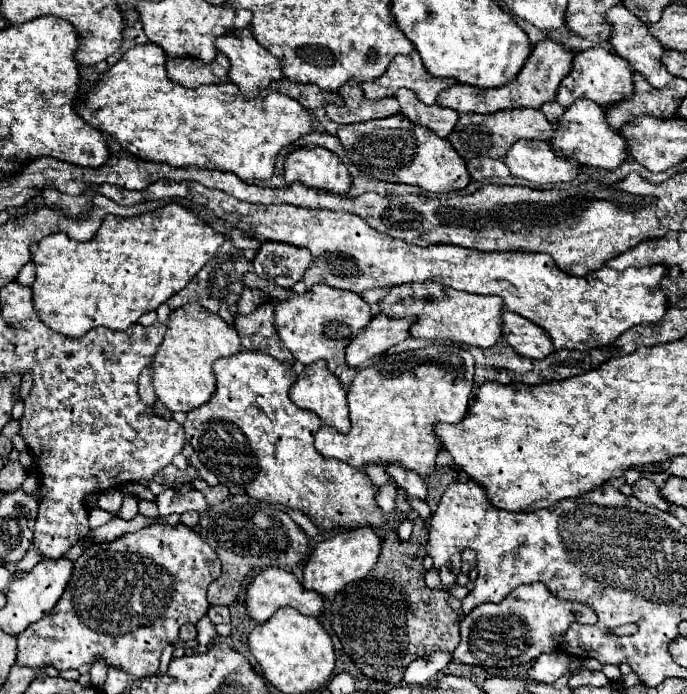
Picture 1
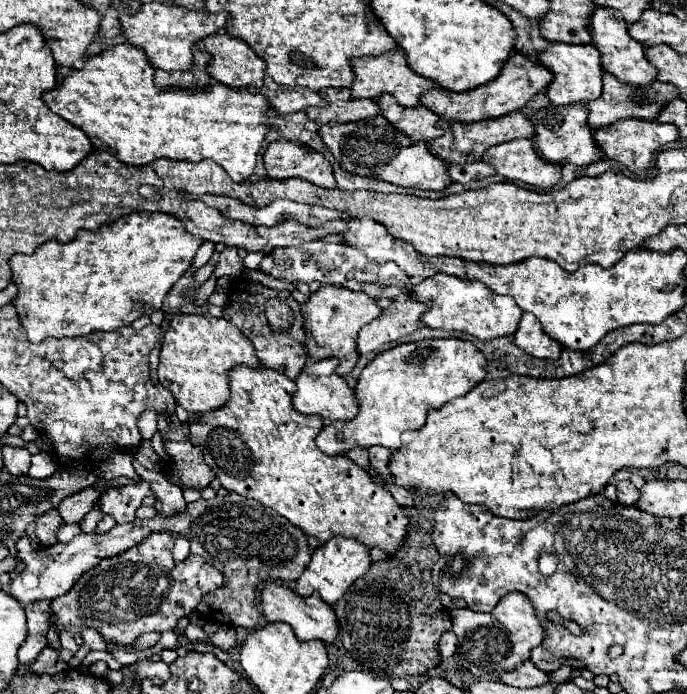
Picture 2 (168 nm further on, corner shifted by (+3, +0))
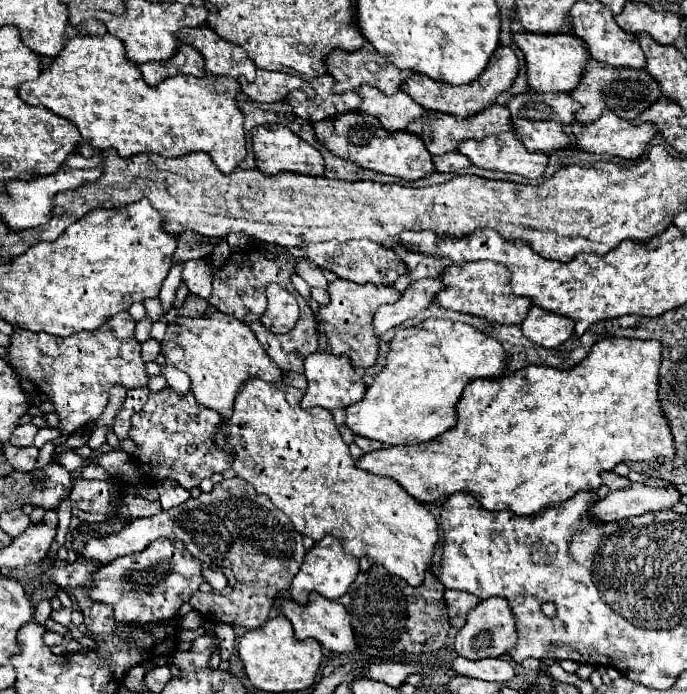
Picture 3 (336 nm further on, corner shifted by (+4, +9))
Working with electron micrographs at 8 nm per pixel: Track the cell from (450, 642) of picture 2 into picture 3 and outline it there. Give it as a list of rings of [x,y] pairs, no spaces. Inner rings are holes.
[[[452,589],[444,591],[444,601],[448,607],[450,625],[456,629],[460,629],[466,623],[468,611],[480,603],[480,599],[476,595],[466,593],[466,591],[452,591]]]

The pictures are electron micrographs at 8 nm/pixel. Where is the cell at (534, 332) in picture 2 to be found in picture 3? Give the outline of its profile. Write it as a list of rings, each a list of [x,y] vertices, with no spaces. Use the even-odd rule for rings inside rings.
[[[534,305],[520,329],[536,345],[556,349],[574,333],[574,321],[556,313],[548,313]]]

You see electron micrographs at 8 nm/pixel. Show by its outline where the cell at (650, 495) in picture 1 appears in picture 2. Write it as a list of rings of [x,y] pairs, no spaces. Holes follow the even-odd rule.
[[[625,480],[625,482],[619,482],[617,484],[617,500],[619,504],[627,504],[627,506],[633,506],[637,500],[639,500],[639,490],[633,486],[633,482]]]

